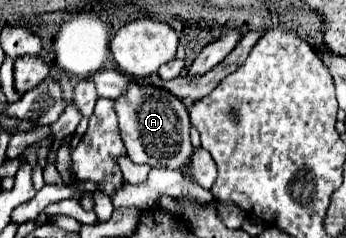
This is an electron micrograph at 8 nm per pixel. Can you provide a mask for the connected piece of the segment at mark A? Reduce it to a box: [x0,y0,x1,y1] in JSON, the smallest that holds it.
[116,85,192,169]

